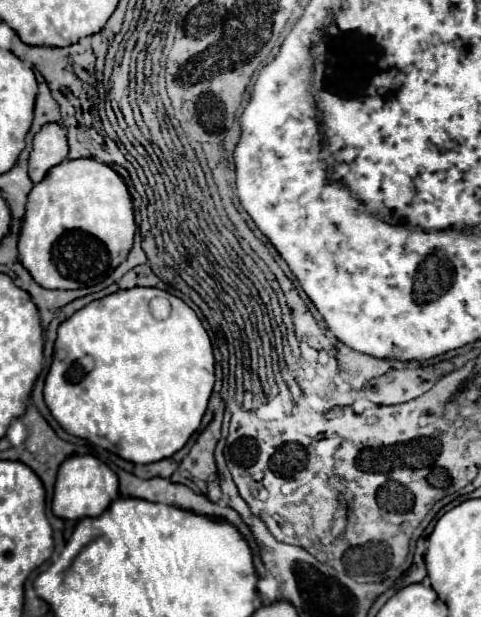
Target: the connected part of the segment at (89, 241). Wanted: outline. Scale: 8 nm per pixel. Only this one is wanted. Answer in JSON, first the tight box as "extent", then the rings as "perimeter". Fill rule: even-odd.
{"extent":[18,158,134,288],"perimeter":[[[94,158],[64,160],[28,194],[18,258],[42,288],[86,288],[102,282],[126,260],[134,232],[132,196],[122,176]]]}

